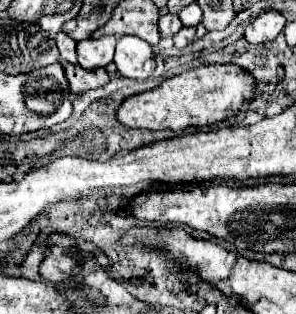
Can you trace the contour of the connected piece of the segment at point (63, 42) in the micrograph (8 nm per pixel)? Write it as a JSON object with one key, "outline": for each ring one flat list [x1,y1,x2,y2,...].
{"outline":[[59,32,57,38,55,38,55,42,57,42,57,48,59,48,59,52,61,52,61,58,67,60,67,62,71,62,71,64,75,64,75,62,77,62,75,40,69,38,65,32]]}

